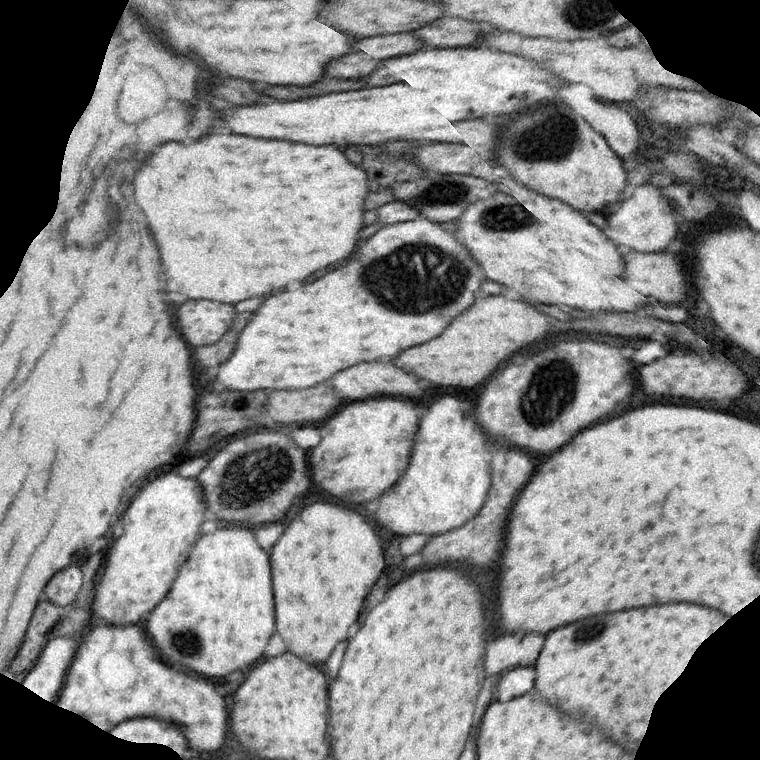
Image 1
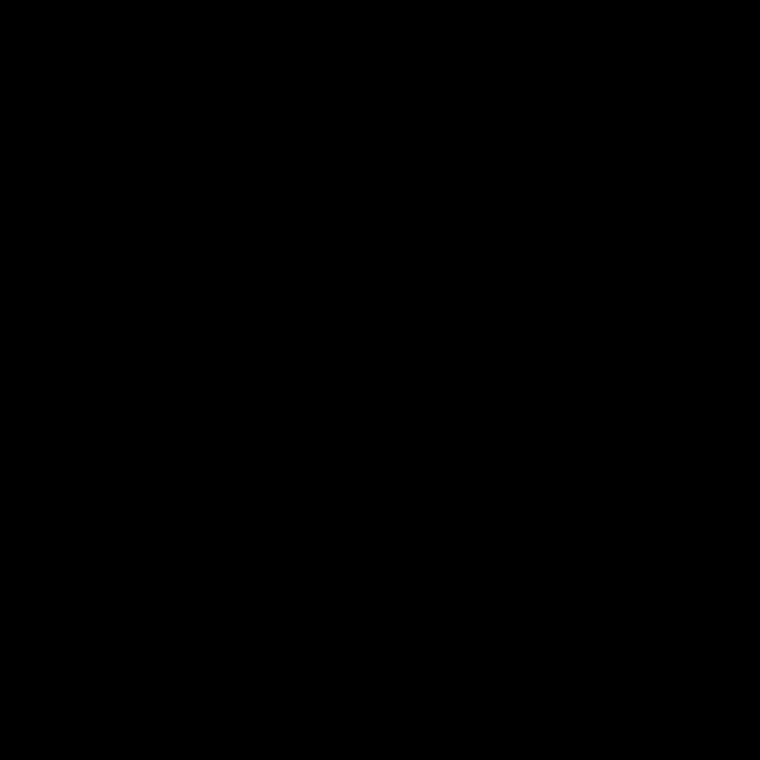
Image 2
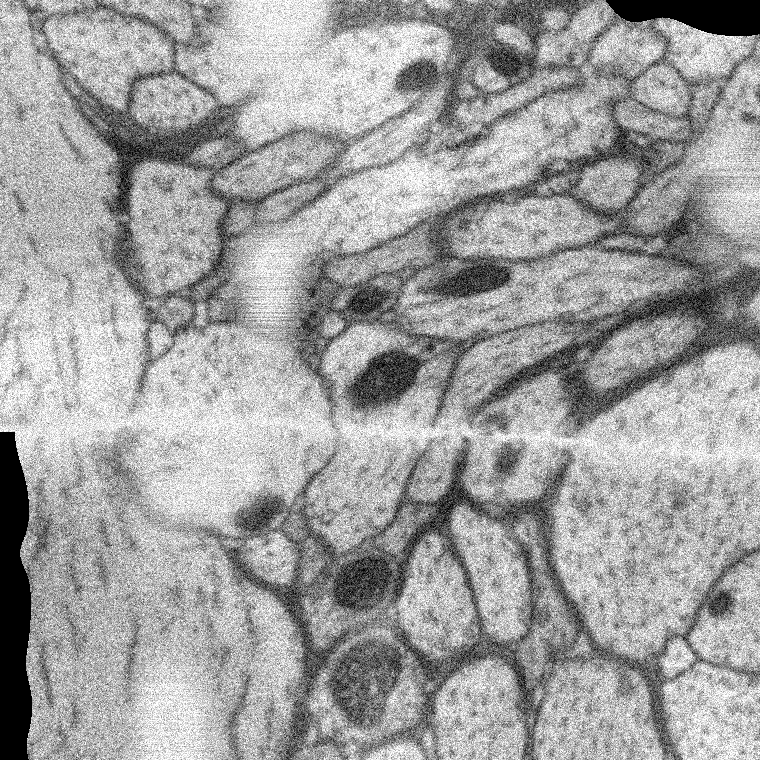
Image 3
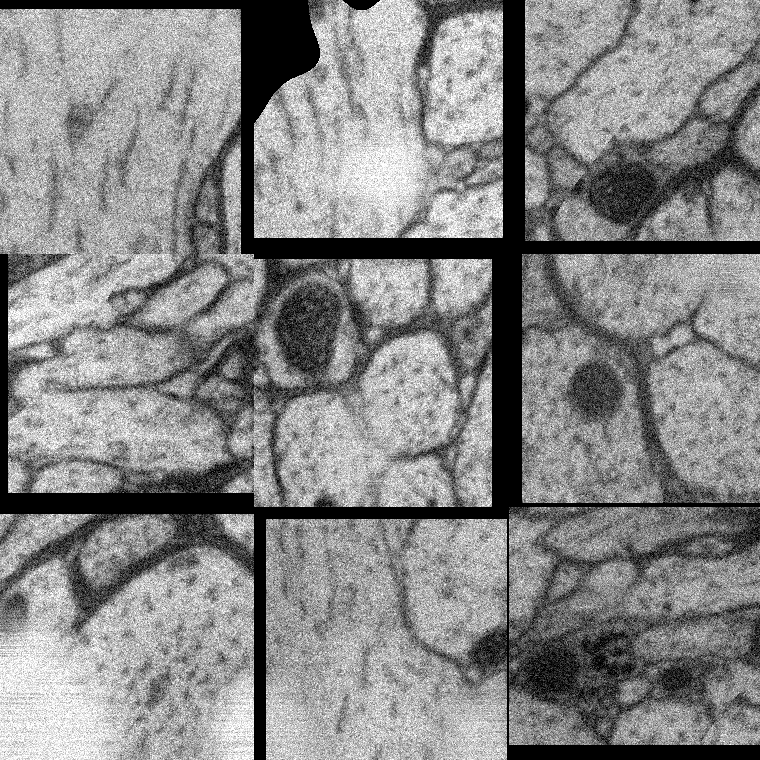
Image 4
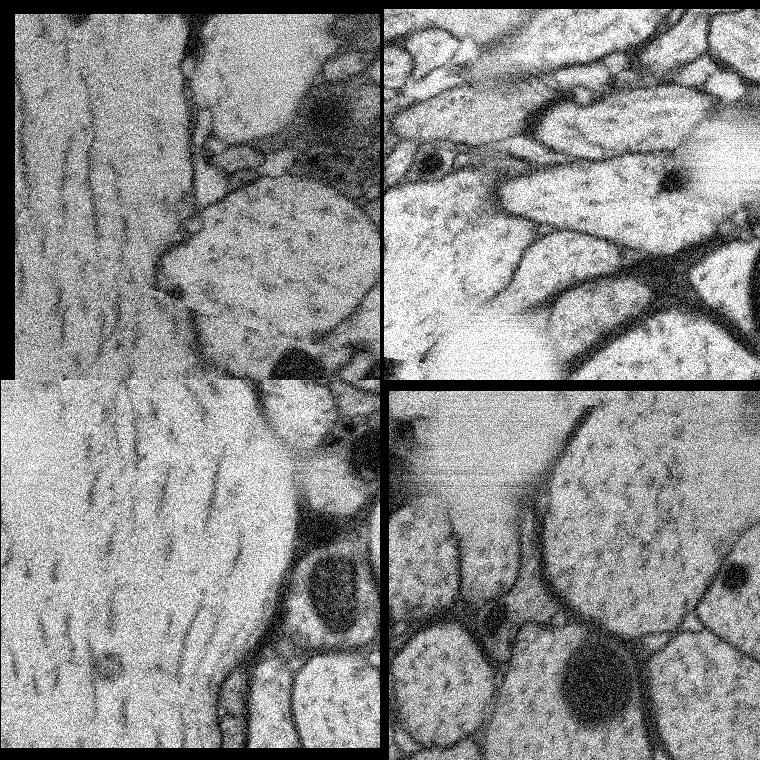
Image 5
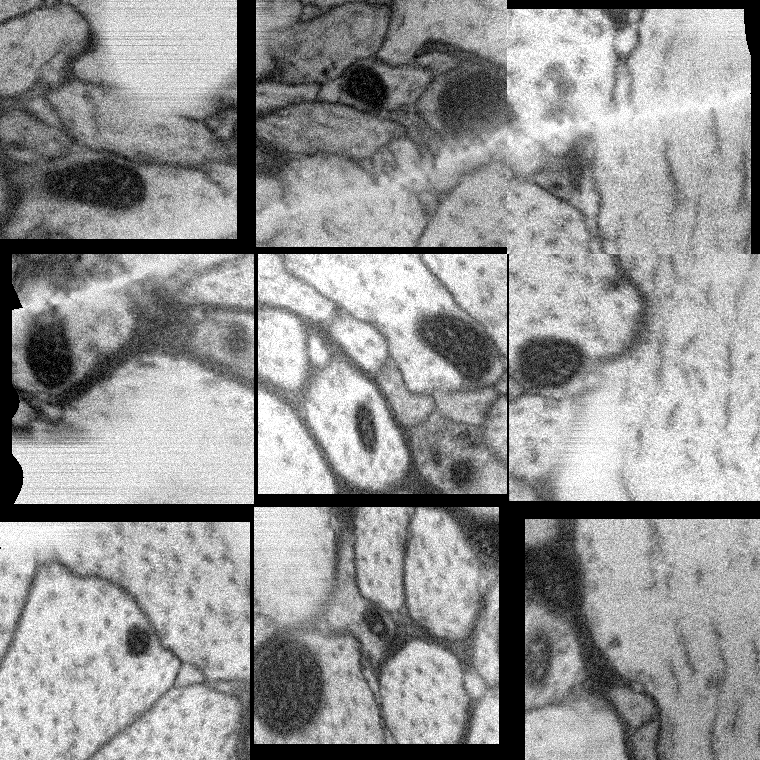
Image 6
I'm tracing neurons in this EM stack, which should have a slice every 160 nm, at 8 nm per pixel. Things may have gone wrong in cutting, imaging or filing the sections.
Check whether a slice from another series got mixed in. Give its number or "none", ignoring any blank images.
none

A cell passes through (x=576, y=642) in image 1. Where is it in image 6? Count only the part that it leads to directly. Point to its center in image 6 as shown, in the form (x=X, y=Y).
(x=80, y=673)

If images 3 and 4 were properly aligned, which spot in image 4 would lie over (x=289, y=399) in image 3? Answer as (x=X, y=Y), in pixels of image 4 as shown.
(x=561, y=14)

